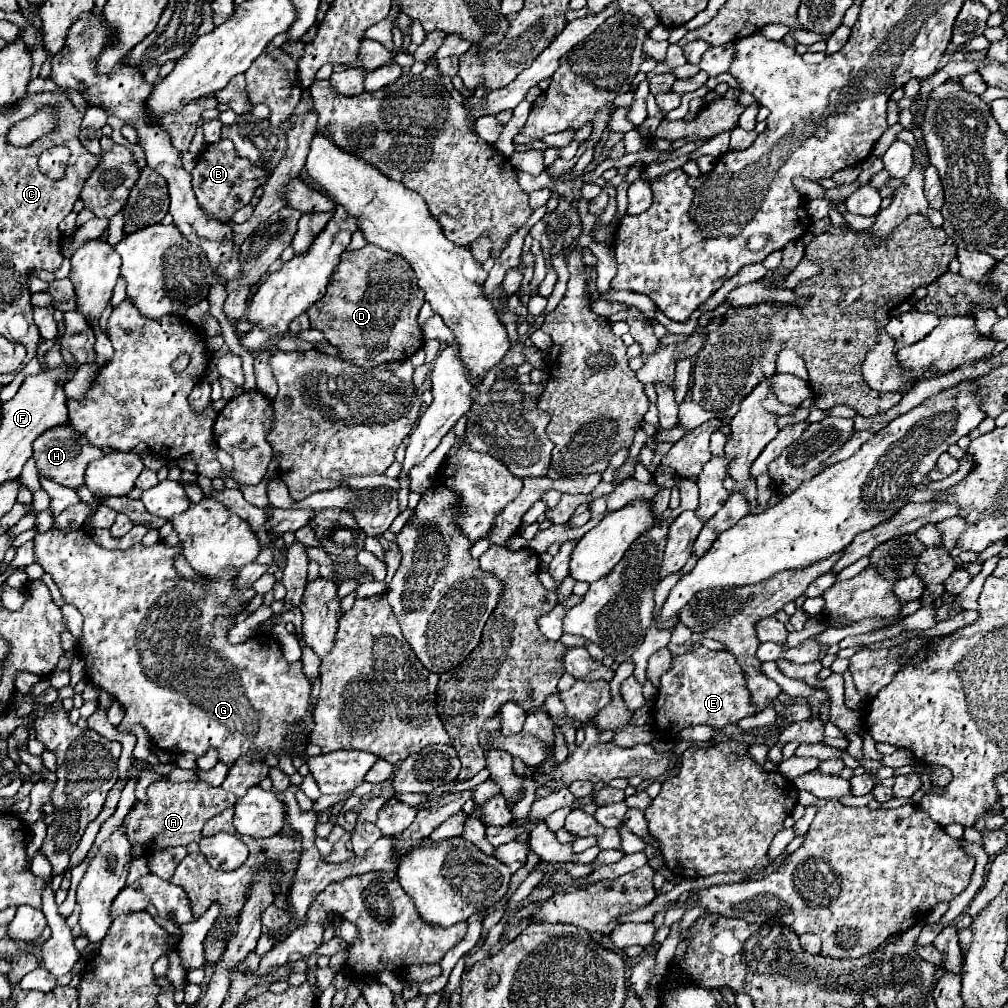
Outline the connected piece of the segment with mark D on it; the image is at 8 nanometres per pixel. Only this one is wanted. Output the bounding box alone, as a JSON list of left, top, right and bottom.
[308,245,424,367]

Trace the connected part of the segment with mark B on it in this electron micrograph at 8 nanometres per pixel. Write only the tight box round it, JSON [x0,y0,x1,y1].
[192,139,270,223]

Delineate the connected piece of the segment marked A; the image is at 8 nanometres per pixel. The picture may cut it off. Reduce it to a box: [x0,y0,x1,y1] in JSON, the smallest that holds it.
[126,781,236,851]

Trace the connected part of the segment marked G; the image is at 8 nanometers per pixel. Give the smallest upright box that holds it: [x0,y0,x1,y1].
[34,529,314,765]

